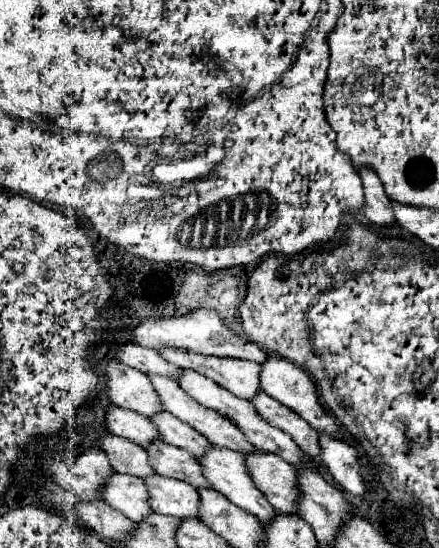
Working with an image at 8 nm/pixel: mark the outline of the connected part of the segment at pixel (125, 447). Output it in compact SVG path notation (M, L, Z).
M107 434L101 440L101 448L107 452L111 466L121 474L131 474L137 478L149 478L155 474L155 468L149 464L147 452L133 442L125 442L125 438Z

